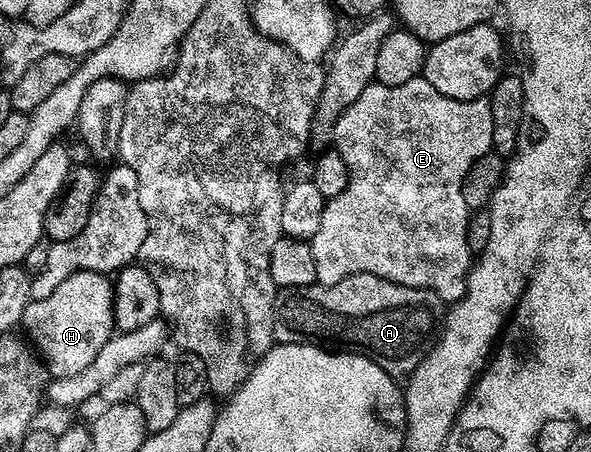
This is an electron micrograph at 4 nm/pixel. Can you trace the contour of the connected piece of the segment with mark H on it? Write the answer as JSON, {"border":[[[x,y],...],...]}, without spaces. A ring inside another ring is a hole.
{"border":[[[102,272],[70,274],[70,278],[66,278],[54,294],[50,294],[50,298],[32,299],[28,303],[22,328],[28,331],[27,339],[46,361],[46,367],[53,377],[86,370],[86,366],[94,362],[98,350],[102,350],[114,334],[113,281]]]}

